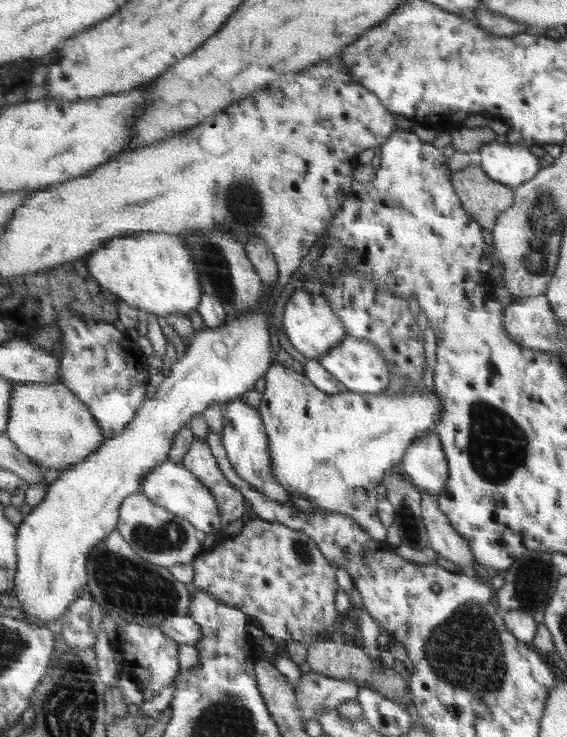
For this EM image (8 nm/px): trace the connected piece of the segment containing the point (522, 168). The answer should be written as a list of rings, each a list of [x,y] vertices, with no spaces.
[[[494,140],[483,144],[474,156],[488,177],[512,188],[535,179],[541,171],[540,159],[524,144]]]

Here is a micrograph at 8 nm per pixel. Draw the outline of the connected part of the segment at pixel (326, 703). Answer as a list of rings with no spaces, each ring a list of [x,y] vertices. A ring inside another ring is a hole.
[[[314,670],[302,674],[294,693],[300,720],[318,718],[322,710],[337,708],[345,700],[354,699],[359,694],[358,684],[352,680],[331,678]]]

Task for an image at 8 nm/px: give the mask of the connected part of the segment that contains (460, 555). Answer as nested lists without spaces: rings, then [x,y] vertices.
[[[426,493],[421,497],[421,515],[428,532],[429,546],[440,556],[461,568],[473,572],[474,555],[469,542],[450,524],[439,509],[437,495]]]

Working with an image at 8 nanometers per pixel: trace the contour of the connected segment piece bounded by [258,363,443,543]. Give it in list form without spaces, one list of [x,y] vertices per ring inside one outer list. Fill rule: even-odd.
[[[280,363],[273,364],[272,368],[268,369],[264,380],[266,394],[263,395],[258,409],[270,439],[271,465],[276,480],[290,494],[295,492],[296,496],[324,507],[327,511],[336,511],[353,518],[371,539],[378,543],[385,542],[387,526],[379,519],[379,500],[371,496],[368,488],[383,480],[388,468],[400,462],[400,458],[403,458],[412,443],[423,439],[424,435],[438,426],[440,412],[443,412],[442,397],[431,384],[412,394],[401,392],[395,396],[348,390],[340,394],[328,394],[313,385],[302,371]]]

